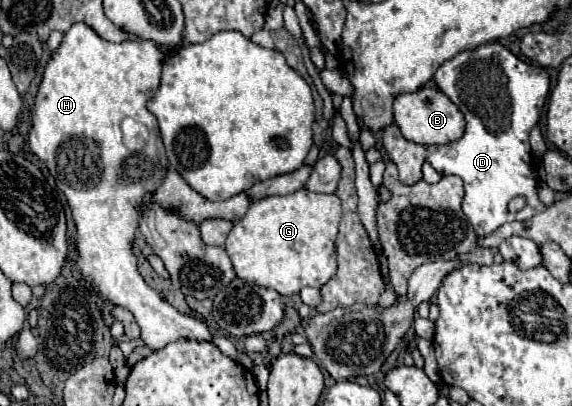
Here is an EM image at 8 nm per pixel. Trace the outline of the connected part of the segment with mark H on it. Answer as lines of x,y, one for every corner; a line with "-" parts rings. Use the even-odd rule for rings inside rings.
75,23
65,33
61,47
51,55
45,67
43,81
35,97
33,127
29,131
27,141
31,151
41,161
45,161
53,179
57,181
57,187
65,193
69,201
77,225
77,267
81,269
81,275
89,277
89,281
93,281
93,289
97,289
107,301
121,305
135,315
141,327
141,339
153,351
163,349
167,343
177,341
181,337
195,341
211,341
211,331
203,321
179,313
143,281
143,277
137,271
137,259
131,251
131,241
139,223
139,209
143,197
155,191
167,175
167,155
161,141
159,125
153,113
149,113
147,109
147,101
161,85
161,67
163,53
153,41
111,43
97,37
97,33
93,33
93,29
89,29
85,23
-
125,117
133,117
145,123
149,129
149,143
139,153
133,153
123,145
121,121

